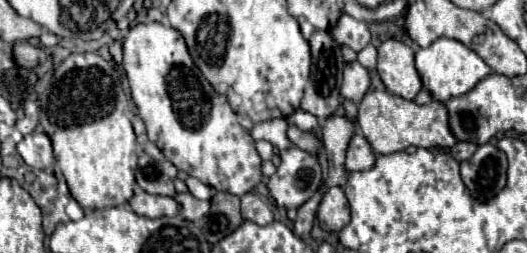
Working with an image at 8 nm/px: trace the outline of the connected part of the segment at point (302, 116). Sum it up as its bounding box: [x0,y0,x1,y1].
[287,109,317,133]

